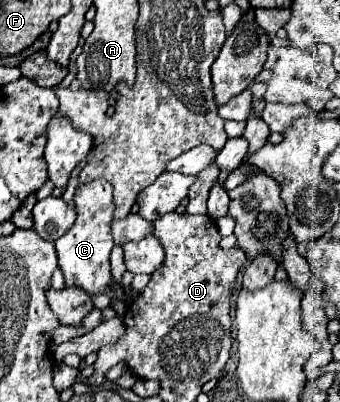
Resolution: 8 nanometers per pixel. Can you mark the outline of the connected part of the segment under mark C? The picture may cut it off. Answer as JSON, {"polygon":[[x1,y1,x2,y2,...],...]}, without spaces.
{"polygon":[[104,179,90,181,78,189,76,197,76,223,68,233,64,233,54,245,58,253,58,263,66,279,66,287,80,287,90,295,106,293,112,289,112,273,110,273,110,251,114,247,112,241,112,185]]}

